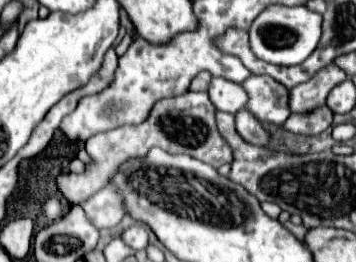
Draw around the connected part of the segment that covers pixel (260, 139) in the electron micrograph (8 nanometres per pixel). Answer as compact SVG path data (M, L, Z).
M240 109L240 113L236 113L236 131L250 145L268 143L268 133L264 131L262 123L258 119L254 119L246 109Z

